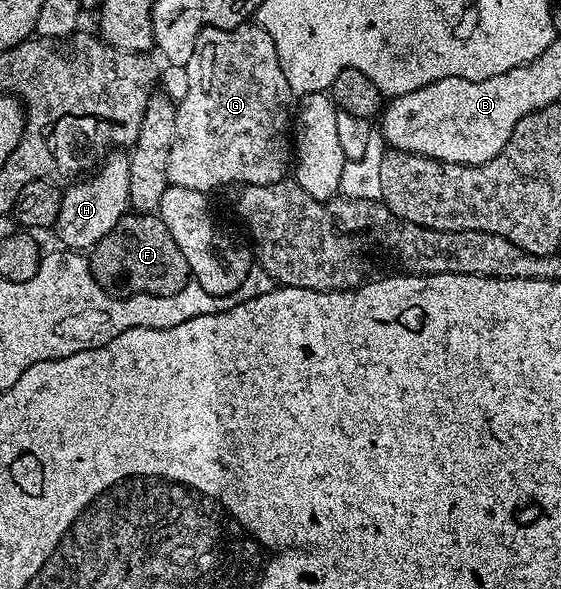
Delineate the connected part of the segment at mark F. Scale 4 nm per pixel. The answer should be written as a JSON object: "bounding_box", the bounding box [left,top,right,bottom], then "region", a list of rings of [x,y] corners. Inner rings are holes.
{"bounding_box":[88,214,191,294],"region":[[[126,214],[99,242],[88,249],[89,269],[110,294],[175,294],[191,283],[187,258],[179,251],[171,230],[157,214]]]}

